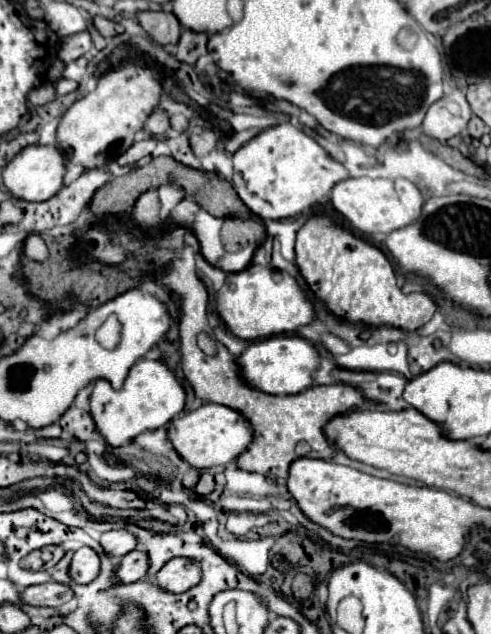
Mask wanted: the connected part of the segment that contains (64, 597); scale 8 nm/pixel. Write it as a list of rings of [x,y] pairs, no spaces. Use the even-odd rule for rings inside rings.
[[[56,581],[44,583],[44,585],[32,585],[26,587],[20,593],[20,599],[28,605],[40,605],[40,607],[62,607],[64,603],[68,603],[74,597],[74,593]]]

